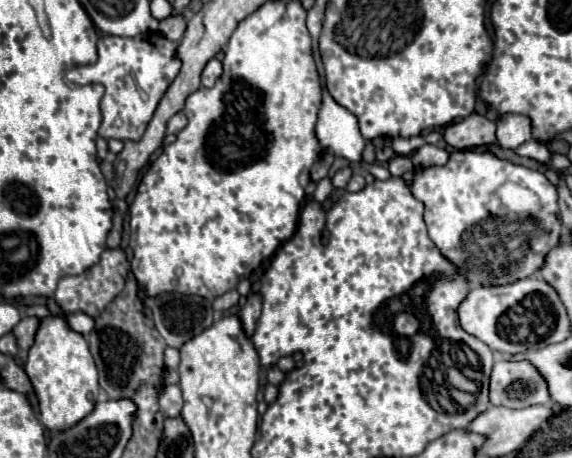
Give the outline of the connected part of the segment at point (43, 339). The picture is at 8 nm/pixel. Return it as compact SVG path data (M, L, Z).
M49 316L41 320L35 344L31 346L27 356L25 372L39 400L39 420L51 432L63 432L83 420L83 416L93 412L93 394L99 394L97 368L89 352L87 340L81 334L73 332L67 326L65 318Z

